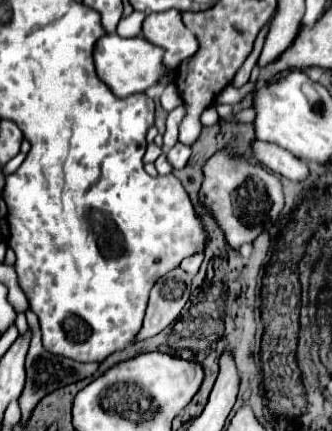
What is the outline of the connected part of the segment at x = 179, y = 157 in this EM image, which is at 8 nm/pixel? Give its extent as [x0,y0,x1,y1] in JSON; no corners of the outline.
[167,143,191,169]

